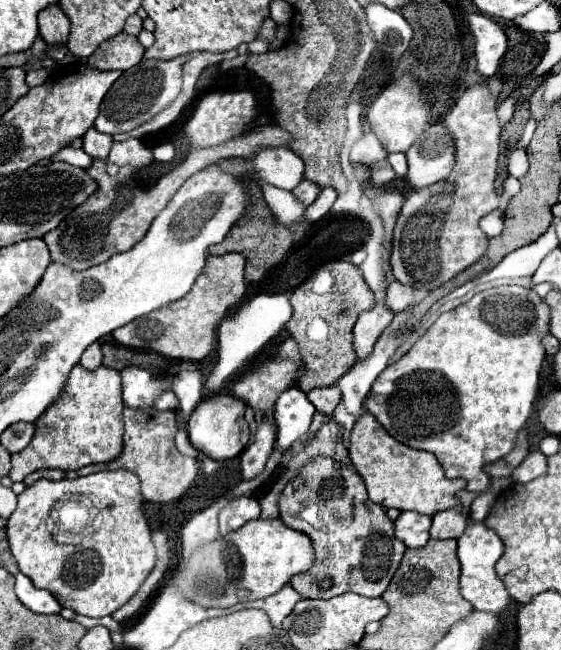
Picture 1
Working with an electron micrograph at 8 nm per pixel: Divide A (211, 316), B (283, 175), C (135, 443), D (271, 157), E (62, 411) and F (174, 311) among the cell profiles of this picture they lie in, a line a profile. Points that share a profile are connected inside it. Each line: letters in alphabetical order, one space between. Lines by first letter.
A F
B D
C
E

